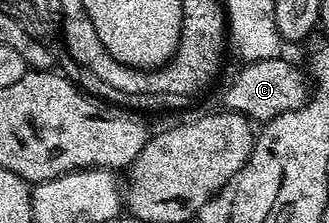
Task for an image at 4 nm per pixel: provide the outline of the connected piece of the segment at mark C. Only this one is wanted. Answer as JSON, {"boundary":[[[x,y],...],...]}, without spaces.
{"boundary":[[[286,57],[247,63],[236,73],[235,83],[228,85],[227,92],[223,95],[222,106],[226,108],[226,110],[235,111],[238,115],[244,115],[246,119],[252,121],[258,121],[258,119],[260,119],[260,121],[275,119],[281,113],[289,113],[307,102],[309,98],[309,79],[304,72],[303,75]]]}

